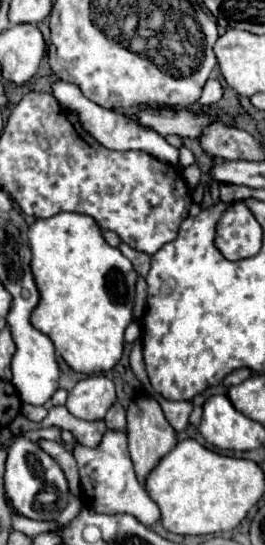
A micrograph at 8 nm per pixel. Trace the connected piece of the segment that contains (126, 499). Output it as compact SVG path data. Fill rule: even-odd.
M107 429L101 443L97 447L85 447L81 443L75 443L73 457L79 463L79 475L81 475L81 491L83 491L83 503L105 515L117 515L117 513L129 513L137 517L143 525L151 527L161 519L161 511L157 503L147 495L147 491L139 485L133 463L127 451L127 435L125 431Z

